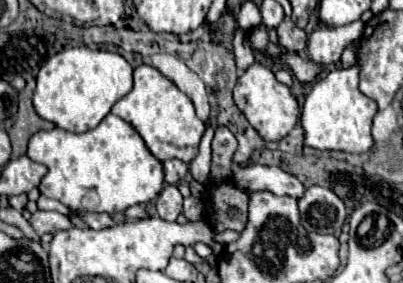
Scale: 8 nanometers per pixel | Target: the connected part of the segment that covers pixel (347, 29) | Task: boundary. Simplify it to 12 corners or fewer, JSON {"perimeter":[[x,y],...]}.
{"perimeter":[[364,22],[316,24],[308,38],[314,62],[336,64],[362,36]]}

